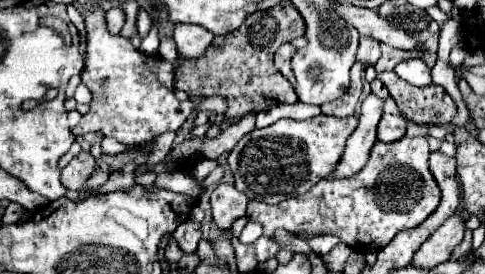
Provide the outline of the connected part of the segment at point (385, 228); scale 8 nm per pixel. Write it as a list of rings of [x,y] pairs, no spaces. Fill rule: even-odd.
[[[402,137],[394,143],[376,141],[370,151],[368,163],[356,175],[346,177],[346,179],[322,179],[308,193],[286,199],[278,205],[268,205],[262,201],[248,201],[246,215],[252,221],[260,221],[264,227],[264,235],[268,235],[268,237],[272,237],[278,227],[288,229],[290,233],[296,233],[302,237],[312,237],[312,233],[314,235],[336,235],[336,237],[340,237],[342,243],[350,245],[354,251],[374,253],[374,251],[380,251],[382,247],[386,247],[394,239],[396,233],[420,225],[438,207],[440,189],[428,169],[428,157],[430,157],[430,151],[428,151],[428,141],[424,137]],[[400,195],[402,195],[402,213],[396,213],[398,209],[394,209],[394,207],[400,203]]]

